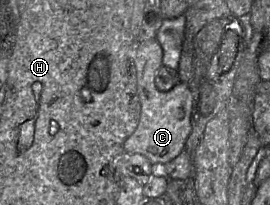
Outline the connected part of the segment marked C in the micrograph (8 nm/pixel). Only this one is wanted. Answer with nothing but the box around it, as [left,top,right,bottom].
[123,39,193,166]

